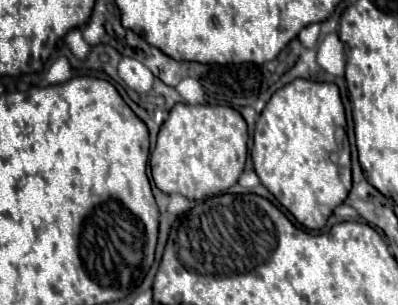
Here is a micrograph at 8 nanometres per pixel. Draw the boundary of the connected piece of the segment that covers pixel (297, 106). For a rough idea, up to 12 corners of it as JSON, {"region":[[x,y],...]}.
{"region":[[294,79],[256,121],[262,185],[308,229],[352,187],[338,87]]}

